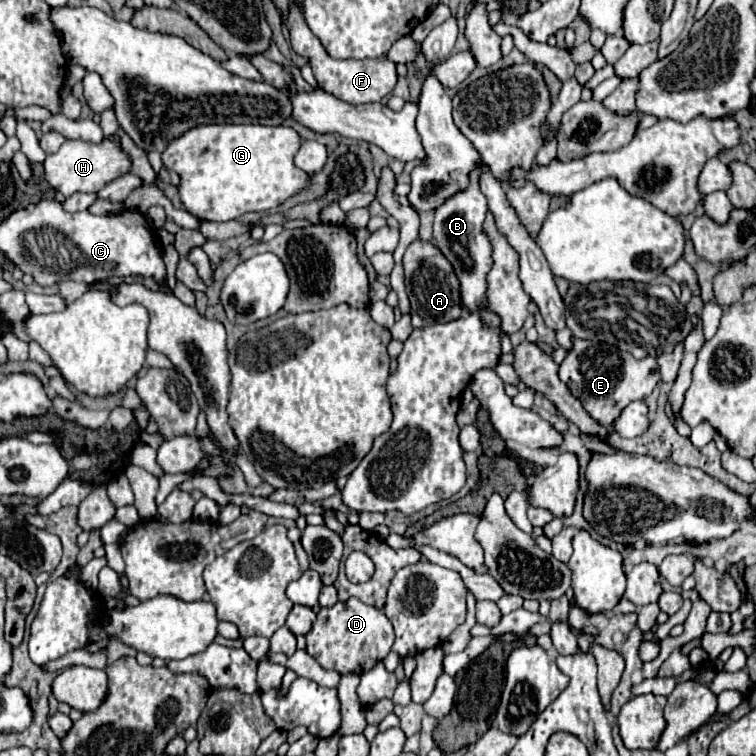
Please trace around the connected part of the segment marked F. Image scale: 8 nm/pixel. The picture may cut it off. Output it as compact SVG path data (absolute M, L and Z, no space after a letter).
M296 4L288 16L288 28L292 36L292 48L296 54L306 56L310 60L314 78L318 82L318 88L336 96L338 100L344 100L348 104L368 104L368 102L380 102L386 94L392 92L396 84L396 64L388 62L386 56L374 58L374 60L334 60L326 56L322 44L318 44L318 38L306 28L306 22L302 20L302 6Z

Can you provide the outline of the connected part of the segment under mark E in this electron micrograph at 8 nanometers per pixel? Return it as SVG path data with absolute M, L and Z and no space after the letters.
M572 338L572 348L568 356L562 360L558 368L560 380L568 386L568 390L582 402L584 410L600 424L600 426L614 426L620 412L632 402L642 400L652 394L656 384L660 382L660 372L656 358L648 356L644 360L634 360L628 352L618 350L606 342L592 342Z

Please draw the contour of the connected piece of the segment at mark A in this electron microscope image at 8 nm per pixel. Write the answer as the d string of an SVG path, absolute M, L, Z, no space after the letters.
M414 240L408 246L402 262L404 262L406 292L408 292L414 314L418 314L426 324L446 324L462 316L464 306L460 302L458 276L438 246L434 246L432 242Z

